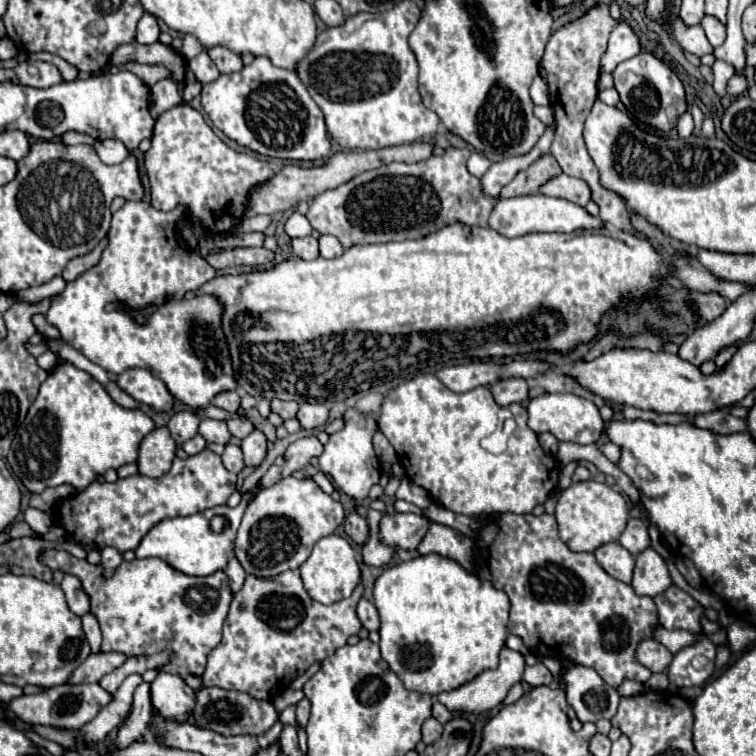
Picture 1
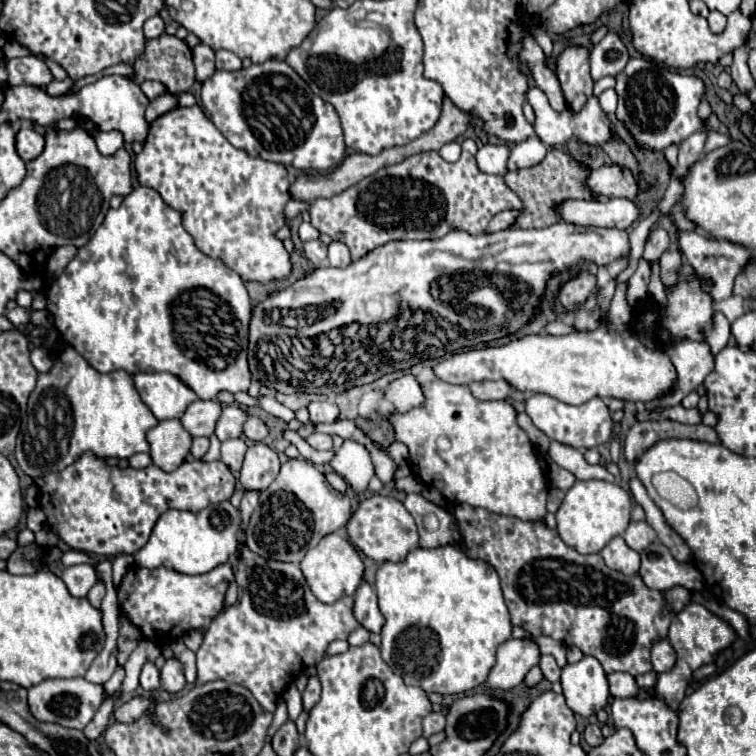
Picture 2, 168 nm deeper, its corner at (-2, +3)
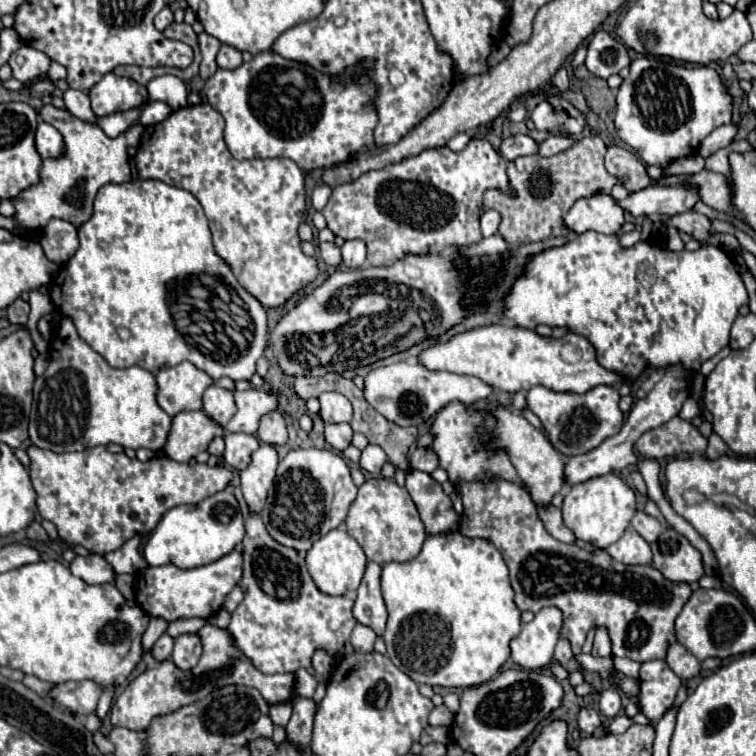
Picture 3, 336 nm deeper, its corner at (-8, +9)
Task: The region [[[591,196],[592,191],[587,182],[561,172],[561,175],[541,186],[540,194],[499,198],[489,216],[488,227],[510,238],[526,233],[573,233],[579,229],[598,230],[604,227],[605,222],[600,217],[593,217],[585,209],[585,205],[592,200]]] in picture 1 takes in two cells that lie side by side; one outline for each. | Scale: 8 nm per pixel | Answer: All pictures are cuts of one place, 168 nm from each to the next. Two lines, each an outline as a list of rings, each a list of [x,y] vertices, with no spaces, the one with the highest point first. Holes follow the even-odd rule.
[[[561,172],[561,175],[557,175],[557,177],[543,184],[540,188],[540,194],[567,199],[567,201],[583,207],[592,200],[592,191],[587,182],[571,177],[563,172]]]
[[[542,194],[499,198],[488,220],[490,229],[510,238],[526,235],[526,233],[573,233],[573,231],[579,231],[579,229],[598,230],[604,225],[605,222],[600,217],[593,217],[593,215],[587,213],[587,209],[582,205],[576,205],[567,201],[567,199]]]

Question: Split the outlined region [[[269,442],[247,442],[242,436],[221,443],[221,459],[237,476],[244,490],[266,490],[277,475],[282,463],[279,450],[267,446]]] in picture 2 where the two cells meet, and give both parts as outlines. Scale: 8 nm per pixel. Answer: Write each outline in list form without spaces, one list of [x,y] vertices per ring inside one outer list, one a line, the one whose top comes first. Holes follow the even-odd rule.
[[[242,436],[240,438],[234,438],[230,440],[225,440],[221,443],[221,459],[231,473],[238,475],[241,471],[243,460],[248,449],[249,442]]]
[[[249,442],[241,471],[237,480],[244,490],[266,490],[277,475],[282,463],[279,460],[279,450],[267,446],[269,442]]]

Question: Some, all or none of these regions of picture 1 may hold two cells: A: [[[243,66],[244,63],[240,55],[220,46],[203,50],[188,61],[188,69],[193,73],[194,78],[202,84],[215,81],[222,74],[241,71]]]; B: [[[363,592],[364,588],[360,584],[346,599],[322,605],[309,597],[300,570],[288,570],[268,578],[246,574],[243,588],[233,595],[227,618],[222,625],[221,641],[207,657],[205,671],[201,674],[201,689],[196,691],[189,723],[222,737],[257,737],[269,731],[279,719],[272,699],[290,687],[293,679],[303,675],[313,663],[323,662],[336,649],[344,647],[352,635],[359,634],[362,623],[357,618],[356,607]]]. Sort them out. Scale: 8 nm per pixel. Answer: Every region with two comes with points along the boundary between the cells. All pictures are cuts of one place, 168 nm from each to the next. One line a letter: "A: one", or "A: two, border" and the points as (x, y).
A: two, border (208, 50), (208, 56), (222, 73)
B: two, border (201, 688), (217, 686), (241, 690), (257, 699), (271, 701)

